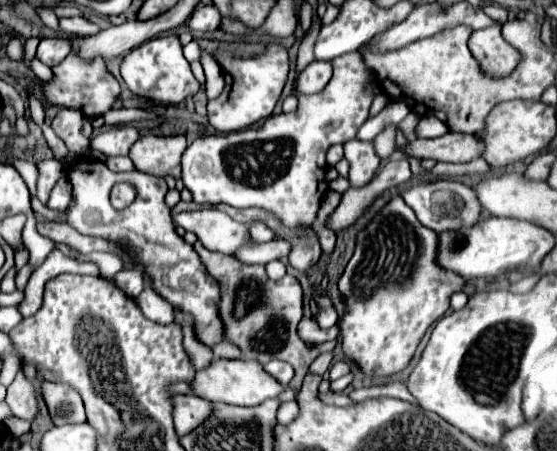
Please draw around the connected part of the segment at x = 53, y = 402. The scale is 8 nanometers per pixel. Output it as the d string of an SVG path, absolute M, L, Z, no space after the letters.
M44 381L42 395L44 395L44 401L48 405L48 411L50 411L54 425L84 423L86 421L84 403L74 389L66 387L62 383Z

